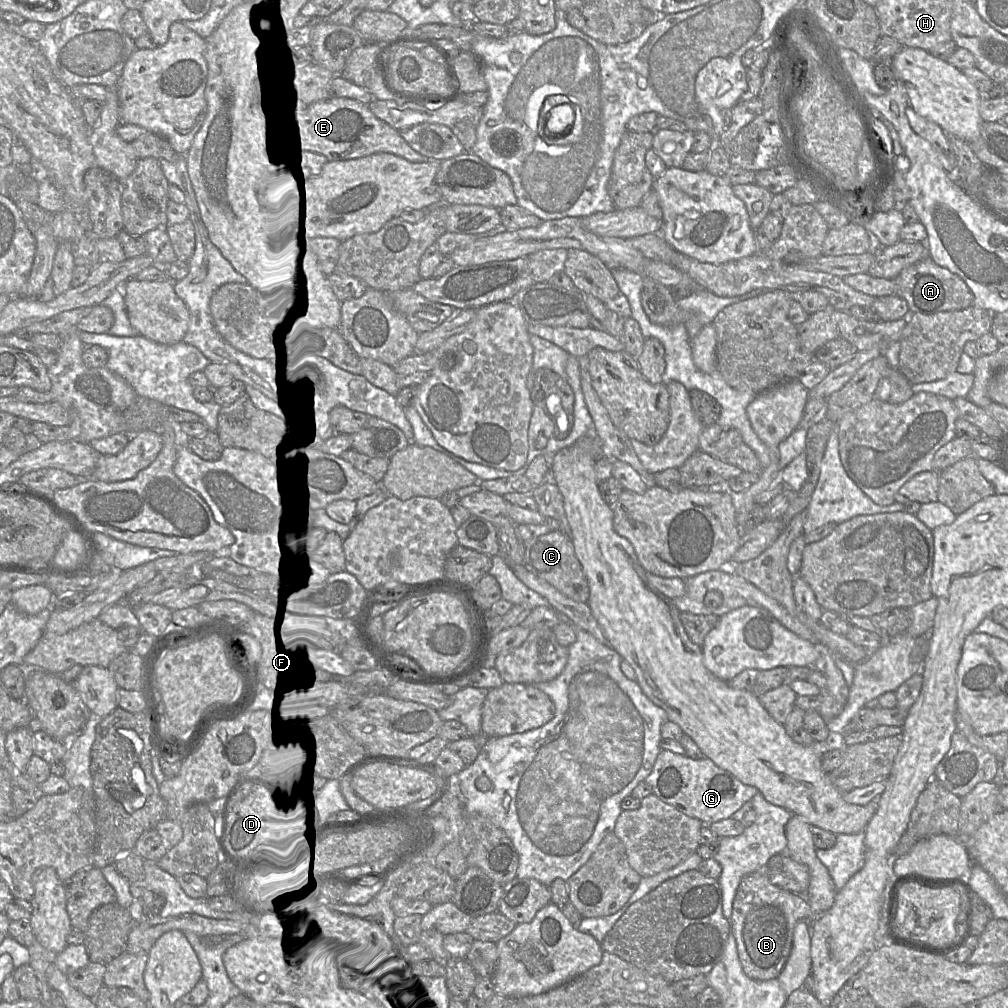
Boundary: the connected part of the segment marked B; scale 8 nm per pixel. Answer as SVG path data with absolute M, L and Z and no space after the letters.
M766 868L744 876L733 901L730 919L743 972L756 981L776 979L789 958L797 922L807 920L812 924L817 916L804 895L772 884Z

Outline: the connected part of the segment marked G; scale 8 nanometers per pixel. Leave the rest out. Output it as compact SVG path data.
M662 749L651 773L644 781L651 786L652 793L663 802L706 825L731 818L733 813L759 792L756 787L743 784L707 757L692 759L685 754L679 755Z

